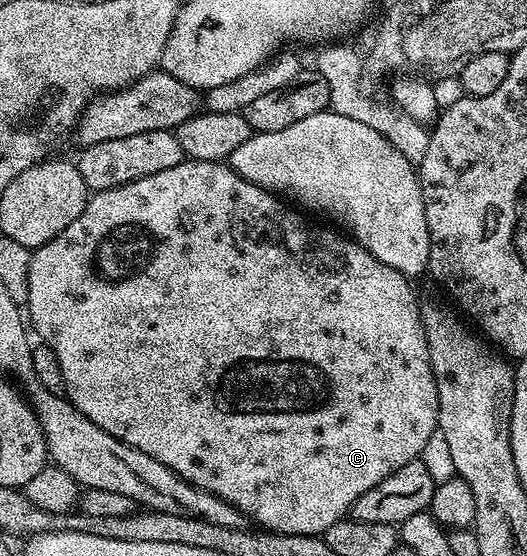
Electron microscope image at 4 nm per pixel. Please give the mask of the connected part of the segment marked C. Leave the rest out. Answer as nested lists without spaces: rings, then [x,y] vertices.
[[[185,159],[177,167],[169,167],[169,171],[157,171],[157,175],[145,175],[145,179],[137,179],[133,183],[125,183],[121,187],[106,189],[100,193],[91,193],[87,199],[86,207],[49,243],[40,245],[31,254],[29,263],[29,299],[25,306],[29,314],[29,321],[35,324],[39,332],[38,340],[50,347],[53,355],[57,355],[57,363],[61,363],[61,375],[63,376],[63,388],[65,396],[81,415],[88,417],[101,431],[113,435],[121,443],[129,447],[137,447],[137,451],[145,451],[157,463],[163,463],[169,471],[173,471],[181,479],[188,481],[199,489],[217,495],[225,499],[237,511],[241,511],[244,518],[256,521],[256,526],[273,533],[288,533],[289,535],[309,535],[314,537],[322,535],[333,523],[344,520],[350,514],[353,503],[365,495],[377,483],[389,479],[393,471],[405,467],[405,463],[416,460],[422,454],[425,443],[429,443],[429,435],[437,431],[439,424],[439,400],[437,399],[437,387],[433,367],[429,359],[429,347],[423,330],[423,320],[419,314],[420,302],[415,301],[415,293],[411,290],[412,282],[403,274],[398,273],[393,267],[381,263],[381,259],[369,252],[364,245],[344,235],[342,232],[331,229],[318,229],[315,225],[303,221],[304,214],[296,211],[290,204],[284,203],[276,194],[268,193],[267,190],[249,183],[244,177],[233,172],[230,164],[218,161],[192,161]]]

